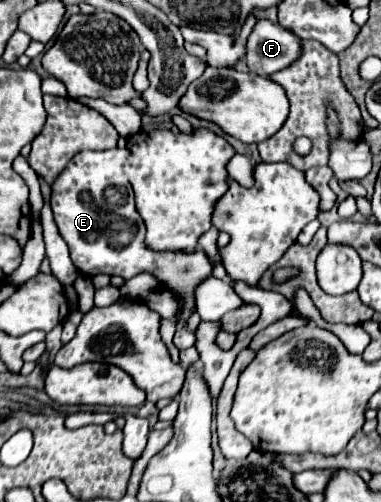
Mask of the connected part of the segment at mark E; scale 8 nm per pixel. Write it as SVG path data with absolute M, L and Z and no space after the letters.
M126 148L112 150L80 150L60 172L52 184L52 212L60 236L70 248L72 264L86 276L110 274L132 278L140 272L154 274L160 284L174 290L184 306L182 318L186 320L194 308L194 288L212 274L212 264L202 250L194 254L162 254L150 252L144 244L146 228L134 208L134 192L122 172Z

